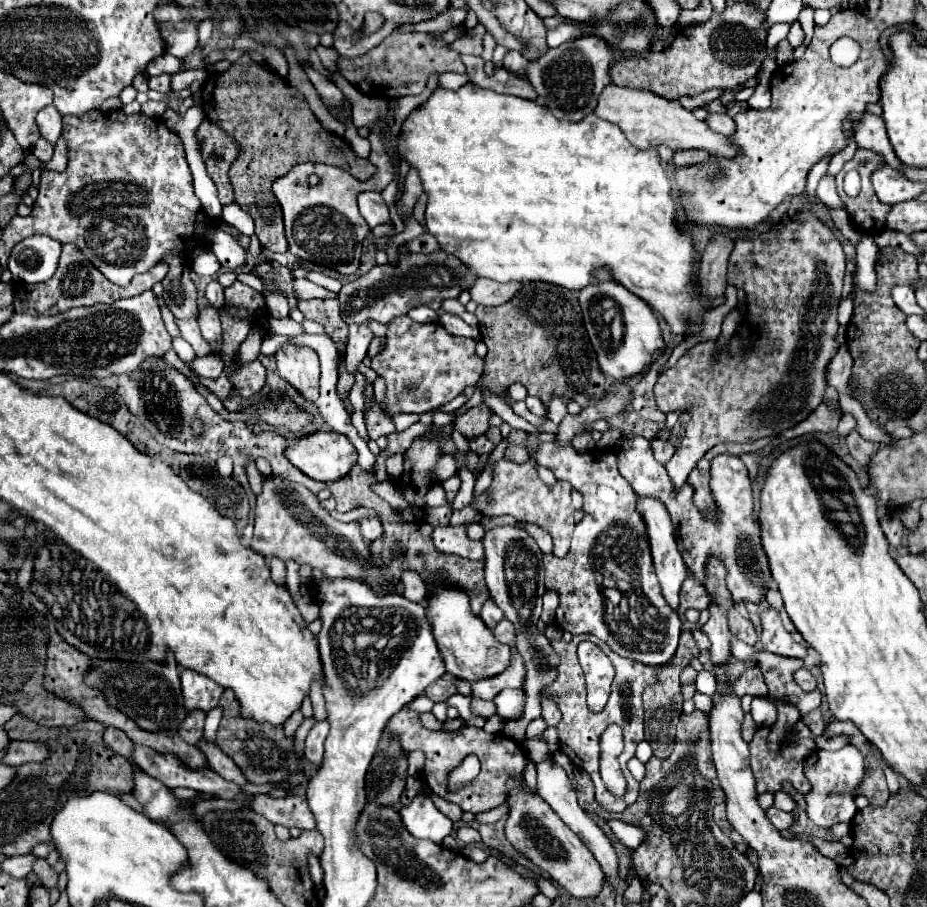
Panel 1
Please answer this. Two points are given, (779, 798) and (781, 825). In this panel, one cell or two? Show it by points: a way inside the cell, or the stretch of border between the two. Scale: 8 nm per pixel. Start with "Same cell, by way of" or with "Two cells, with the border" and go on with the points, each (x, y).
Two cells, with the border (773, 806), (785, 812), (792, 812), (795, 809), (797, 803)

